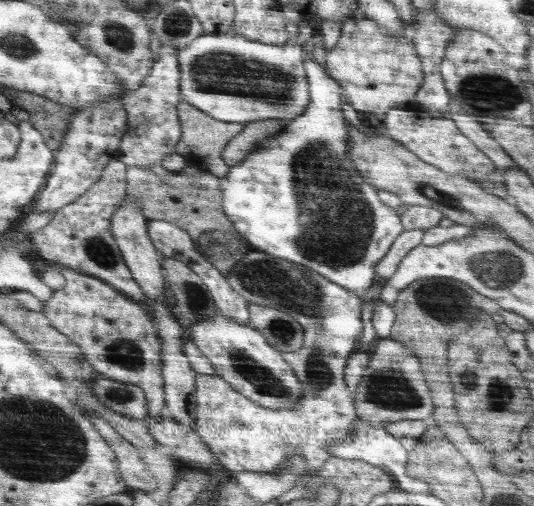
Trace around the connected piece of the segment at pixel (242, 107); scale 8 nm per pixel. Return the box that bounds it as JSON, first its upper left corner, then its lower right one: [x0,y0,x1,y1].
[181,33,312,123]

